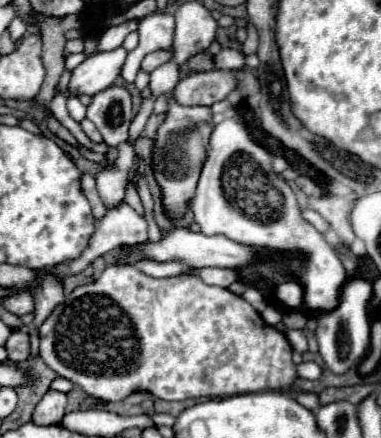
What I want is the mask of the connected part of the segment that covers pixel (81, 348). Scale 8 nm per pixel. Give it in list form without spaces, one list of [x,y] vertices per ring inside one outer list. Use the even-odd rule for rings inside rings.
[[[112,264],[108,266],[102,276],[86,286],[78,286],[72,294],[64,298],[62,304],[58,304],[52,314],[46,318],[46,322],[40,326],[40,358],[62,378],[70,380],[72,384],[78,384],[86,394],[102,400],[102,402],[118,402],[124,400],[126,396],[144,390],[144,382],[140,380],[164,380],[164,396],[176,396],[176,400],[186,400],[186,398],[224,398],[224,396],[234,396],[234,394],[248,394],[248,392],[264,392],[264,390],[280,390],[288,392],[296,402],[300,402],[304,408],[316,412],[320,408],[318,396],[316,394],[306,394],[306,392],[296,392],[294,384],[298,380],[296,374],[296,364],[292,362],[292,348],[286,340],[286,336],[270,326],[242,296],[232,294],[226,288],[220,286],[208,286],[196,276],[188,278],[152,278],[146,276],[144,272],[136,270],[132,264]]]

